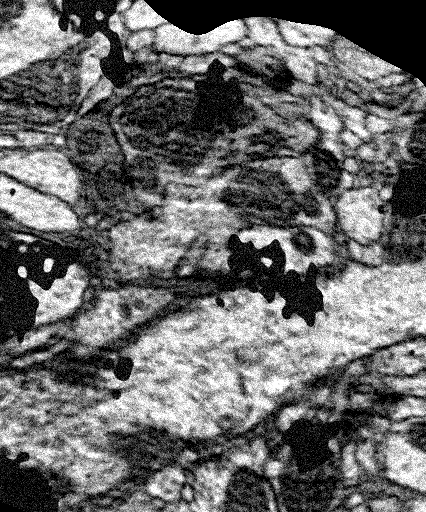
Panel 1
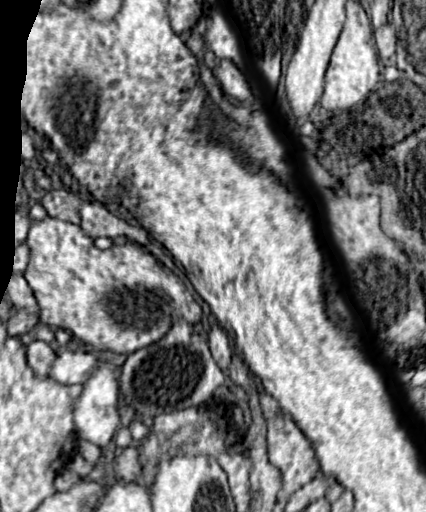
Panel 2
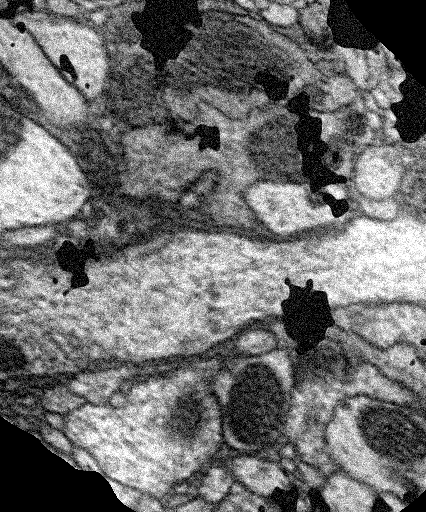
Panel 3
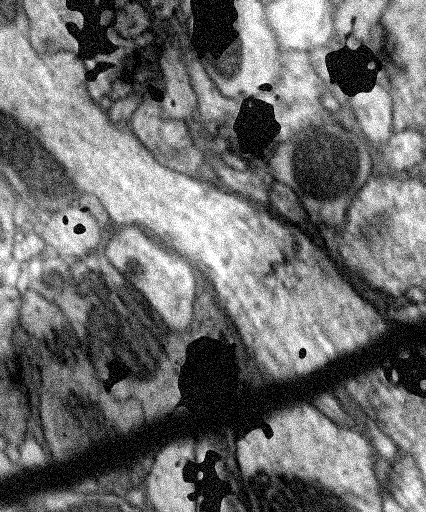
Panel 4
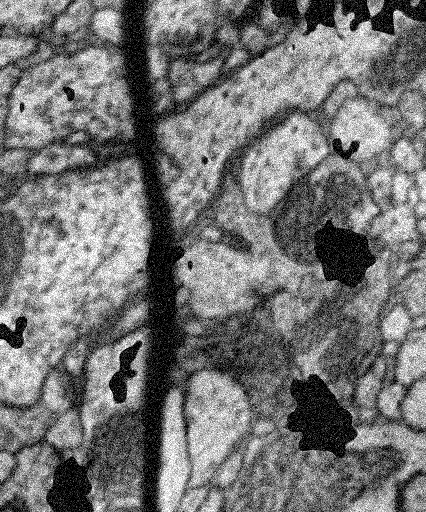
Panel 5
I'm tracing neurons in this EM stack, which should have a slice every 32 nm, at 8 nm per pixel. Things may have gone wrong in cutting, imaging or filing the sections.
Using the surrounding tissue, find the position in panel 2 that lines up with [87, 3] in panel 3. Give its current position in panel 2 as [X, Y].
[400, 59]

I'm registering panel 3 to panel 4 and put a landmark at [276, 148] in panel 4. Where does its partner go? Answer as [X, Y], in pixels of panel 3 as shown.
[293, 376]

